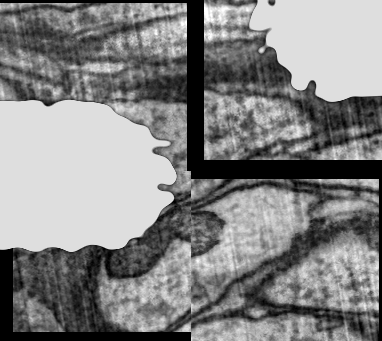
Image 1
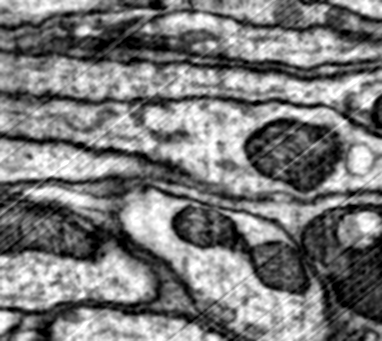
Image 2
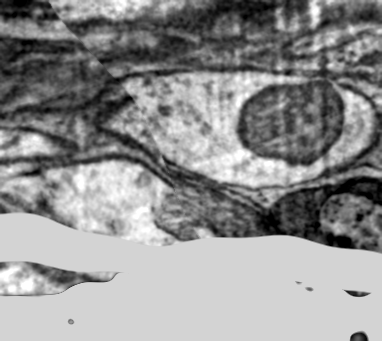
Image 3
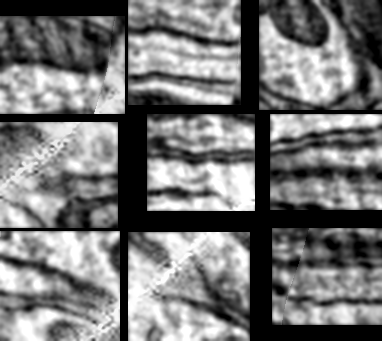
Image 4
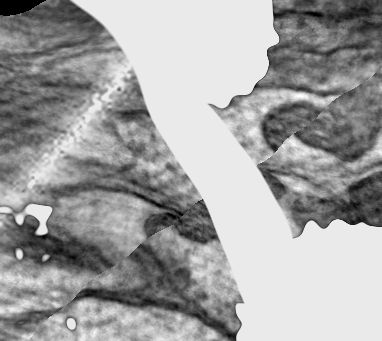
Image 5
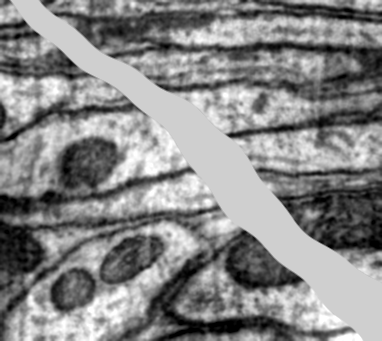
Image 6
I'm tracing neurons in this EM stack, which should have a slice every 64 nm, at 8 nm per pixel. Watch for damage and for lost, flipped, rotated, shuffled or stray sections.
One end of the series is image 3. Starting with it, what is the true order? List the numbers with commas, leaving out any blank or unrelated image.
3, 1, 5, 2, 4, 6

